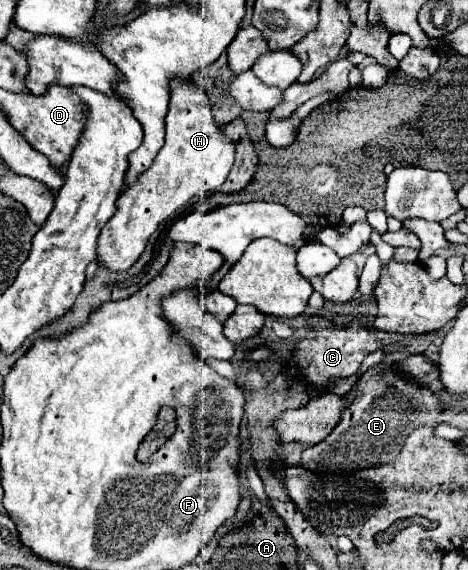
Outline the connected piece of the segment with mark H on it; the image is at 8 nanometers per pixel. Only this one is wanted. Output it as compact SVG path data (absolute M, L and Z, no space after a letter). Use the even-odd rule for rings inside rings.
M191 79L169 81L169 111L165 117L165 145L159 149L153 165L139 175L139 179L125 187L117 201L117 215L101 229L97 241L97 261L99 267L111 271L129 269L143 253L149 237L157 231L157 225L173 215L177 209L185 207L199 193L217 191L235 159L235 141L229 139L221 127L215 125L211 113L211 101L199 85Z

